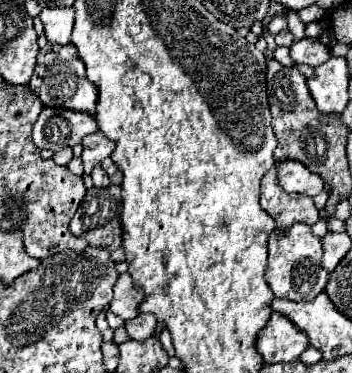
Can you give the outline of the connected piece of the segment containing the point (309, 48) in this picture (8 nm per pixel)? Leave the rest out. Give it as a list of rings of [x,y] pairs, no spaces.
[[[303,38],[295,40],[291,46],[291,58],[295,64],[309,64],[309,66],[321,66],[331,58],[325,44],[321,44],[317,38]]]

